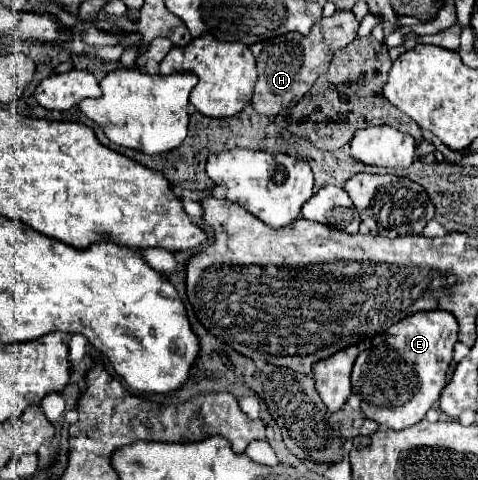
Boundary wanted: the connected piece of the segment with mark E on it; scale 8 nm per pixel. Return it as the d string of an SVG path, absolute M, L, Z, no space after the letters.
M428 310L420 314L416 312L400 320L392 328L388 328L388 332L374 338L372 346L358 354L352 370L352 392L362 400L360 408L366 414L366 418L390 430L404 430L424 420L428 408L438 402L440 392L446 386L446 372L450 368L456 342L458 342L458 322L446 310Z

